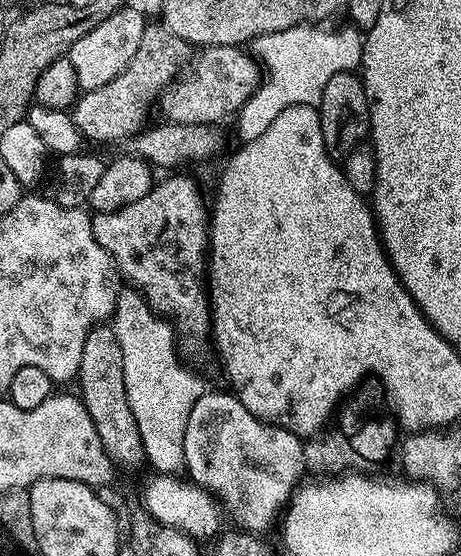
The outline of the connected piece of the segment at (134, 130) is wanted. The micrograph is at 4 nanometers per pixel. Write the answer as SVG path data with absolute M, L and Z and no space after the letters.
M145 25L142 44L138 44L138 52L134 52L134 60L130 60L128 67L114 80L110 80L110 84L83 91L72 105L70 113L81 139L120 144L125 138L135 137L145 129L144 117L148 114L148 105L151 102L153 105L181 77L189 62L188 43L178 40L178 36L165 30L163 25Z

